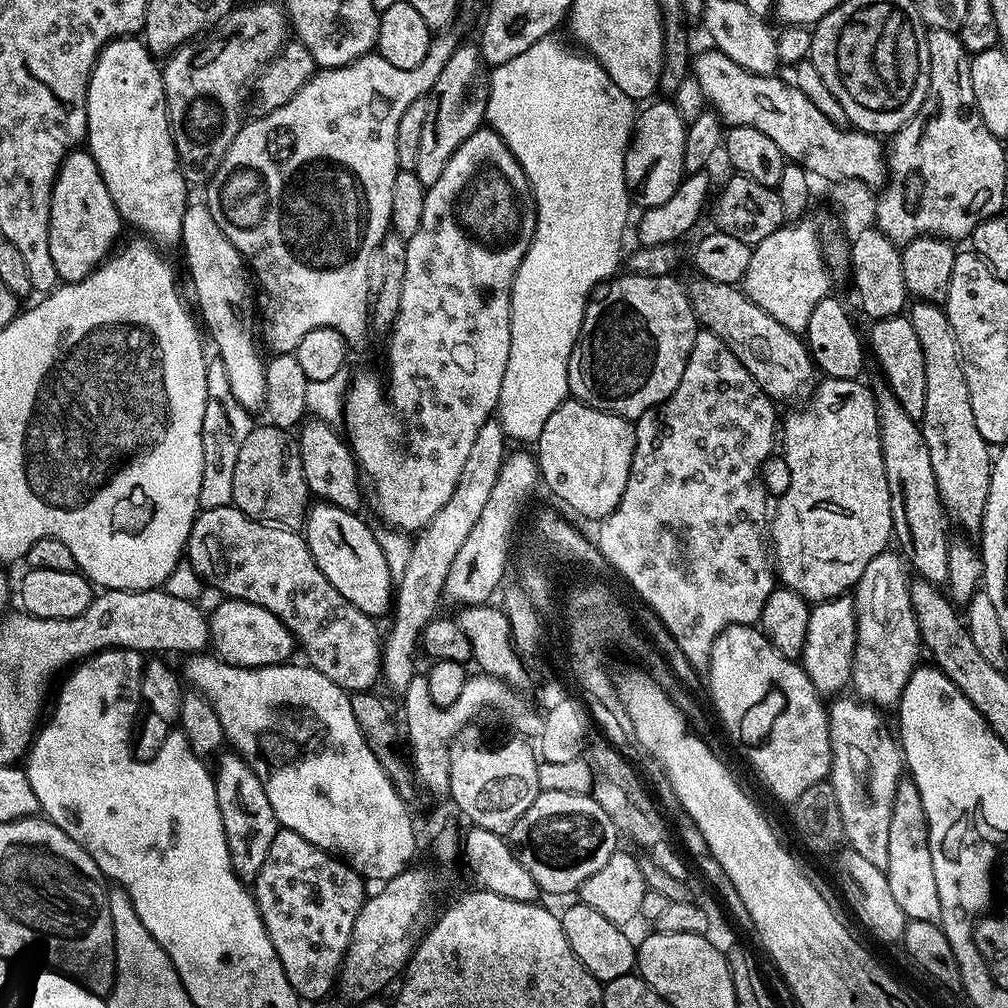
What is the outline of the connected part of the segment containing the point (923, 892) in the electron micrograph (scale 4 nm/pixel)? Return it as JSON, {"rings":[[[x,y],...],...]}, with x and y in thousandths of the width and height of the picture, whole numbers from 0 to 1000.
{"rings":[[[903,772],[894,773],[887,786],[887,804],[883,808],[883,851],[880,866],[883,884],[901,913],[932,917],[935,894],[931,891],[931,874],[927,872],[927,851],[923,851],[923,827],[915,788]]]}

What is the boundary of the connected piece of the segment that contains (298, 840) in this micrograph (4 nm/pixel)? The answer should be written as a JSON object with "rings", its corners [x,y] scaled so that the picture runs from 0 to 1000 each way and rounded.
{"rings":[[[278,821],[272,827],[264,855],[260,855],[260,863],[256,863],[256,871],[252,874],[252,888],[264,927],[268,927],[268,935],[280,954],[280,962],[299,993],[317,992],[328,980],[330,983],[334,979],[337,958],[351,923],[351,911],[355,911],[355,903],[359,903],[361,898],[361,877],[362,870],[340,852],[312,839],[312,835],[304,835],[300,827],[292,827],[292,823],[287,821]]]}

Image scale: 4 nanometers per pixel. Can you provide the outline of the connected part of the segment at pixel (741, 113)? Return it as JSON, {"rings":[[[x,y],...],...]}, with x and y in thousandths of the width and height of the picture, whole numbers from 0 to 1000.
{"rings":[[[709,50],[689,57],[688,74],[692,85],[696,85],[699,100],[719,124],[756,129],[779,157],[797,165],[807,176],[814,175],[821,183],[853,178],[866,188],[880,183],[880,156],[874,138],[866,132],[834,127],[823,121],[823,117],[781,78],[773,79],[770,73],[748,73]]]}

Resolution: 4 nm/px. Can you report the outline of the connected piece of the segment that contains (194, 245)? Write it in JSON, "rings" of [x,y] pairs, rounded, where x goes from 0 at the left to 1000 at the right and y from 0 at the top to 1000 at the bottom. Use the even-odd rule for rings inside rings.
{"rings":[[[188,200],[185,204],[181,212],[178,245],[183,246],[183,262],[187,265],[187,274],[194,289],[194,302],[198,305],[197,316],[208,337],[210,332],[210,337],[218,348],[215,349],[216,356],[224,363],[224,375],[228,375],[228,387],[232,387],[232,395],[236,395],[241,405],[261,406],[264,395],[264,357],[263,354],[258,354],[255,334],[254,337],[250,334],[252,278],[243,255],[232,248],[224,232],[216,228],[216,220],[212,220],[212,212],[208,212],[205,201],[202,200]]]}

